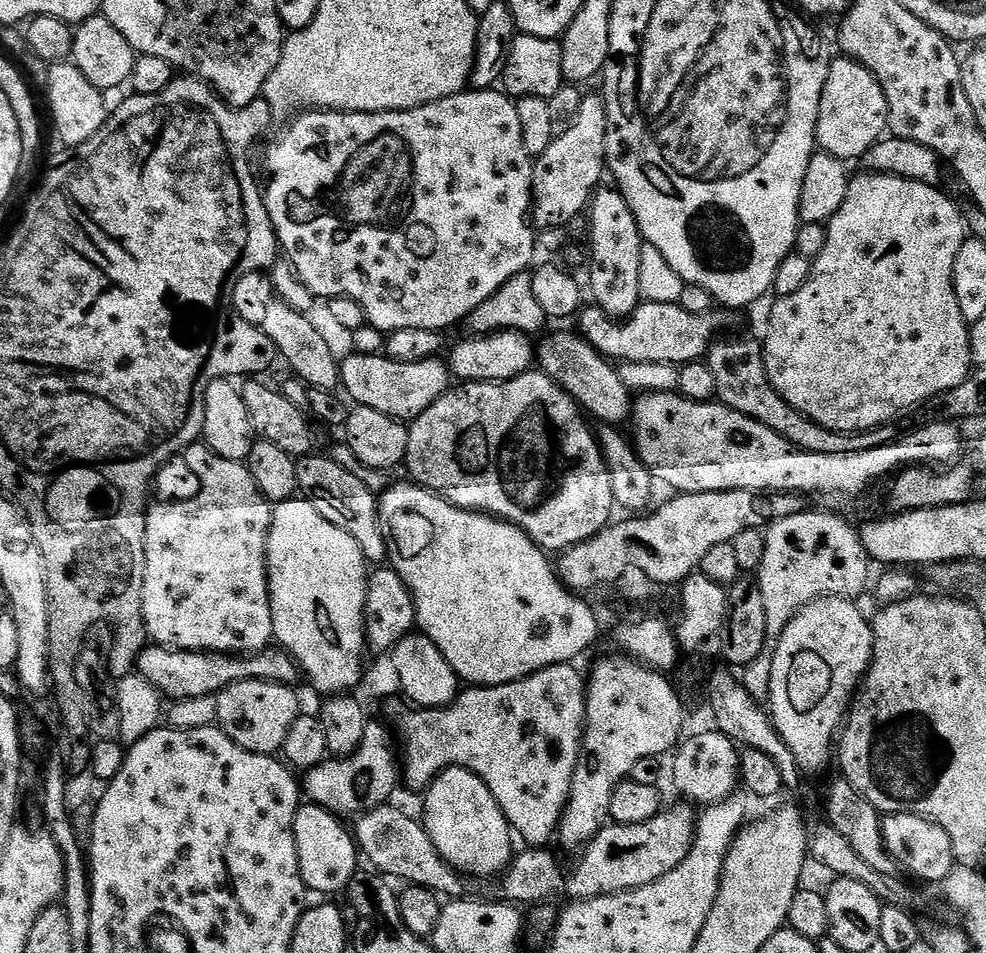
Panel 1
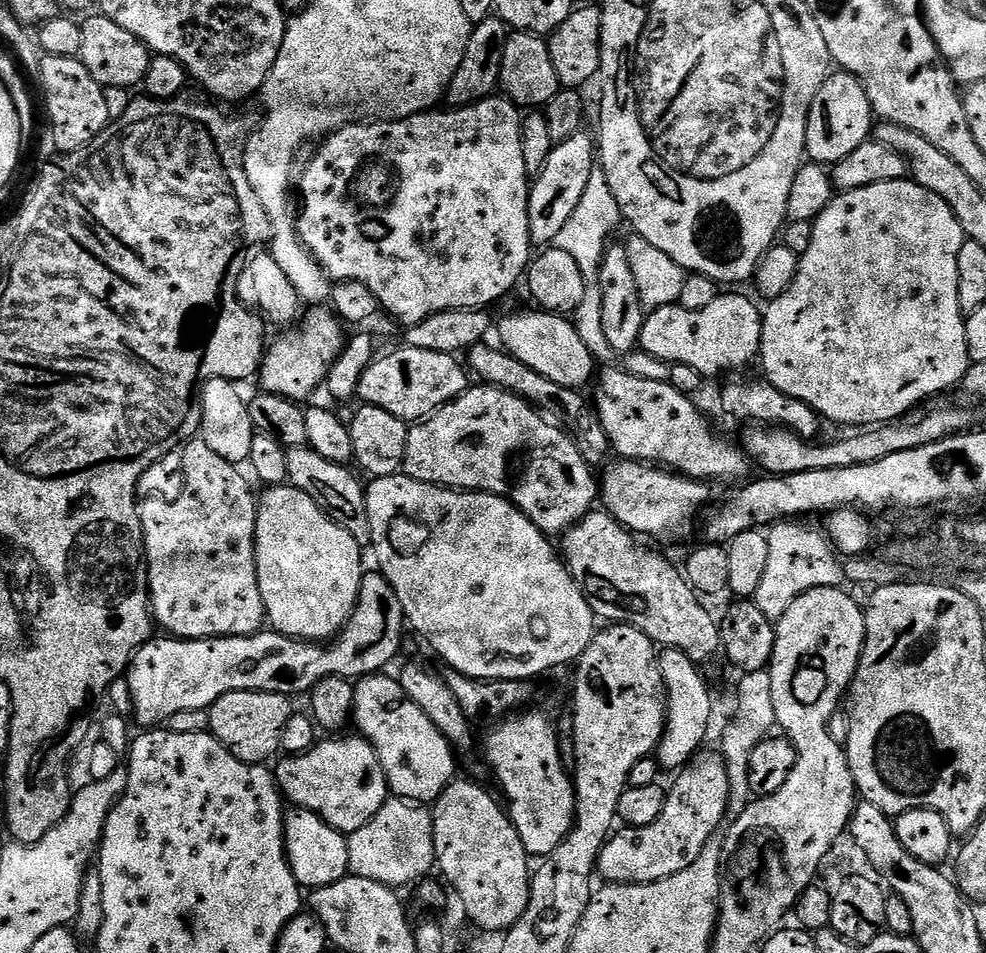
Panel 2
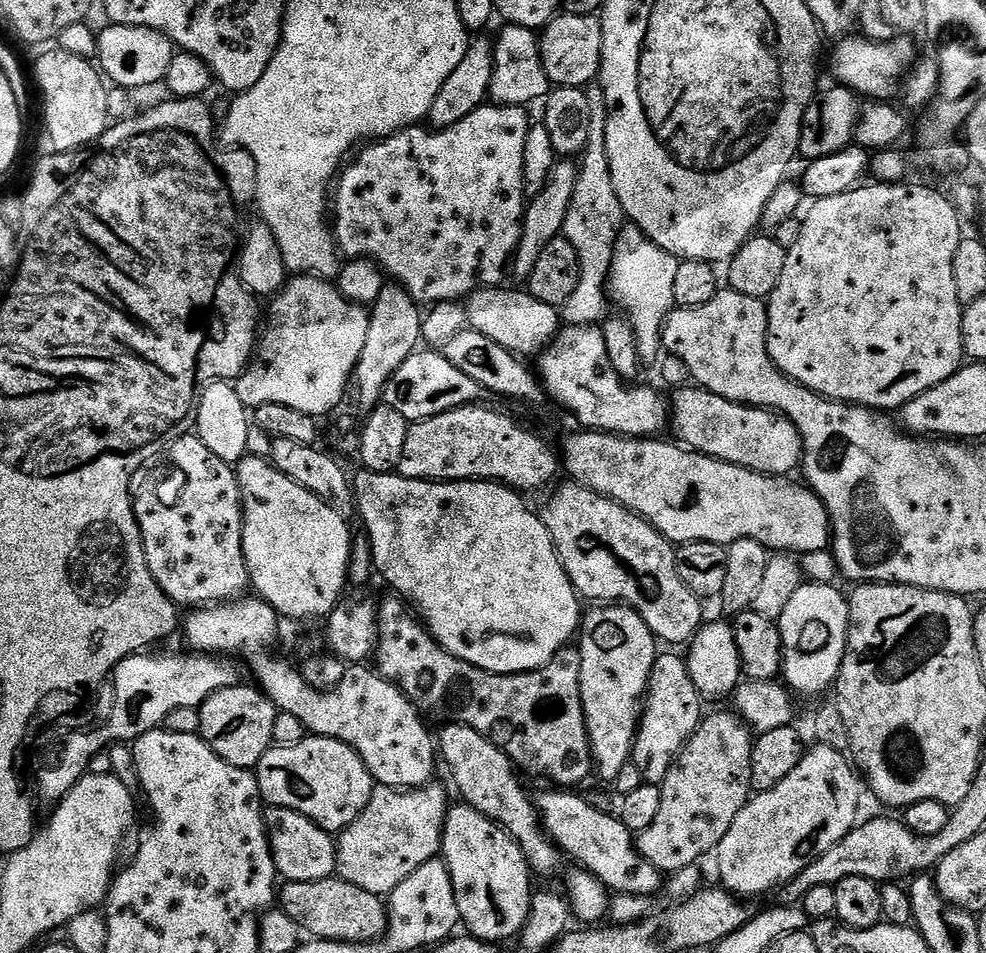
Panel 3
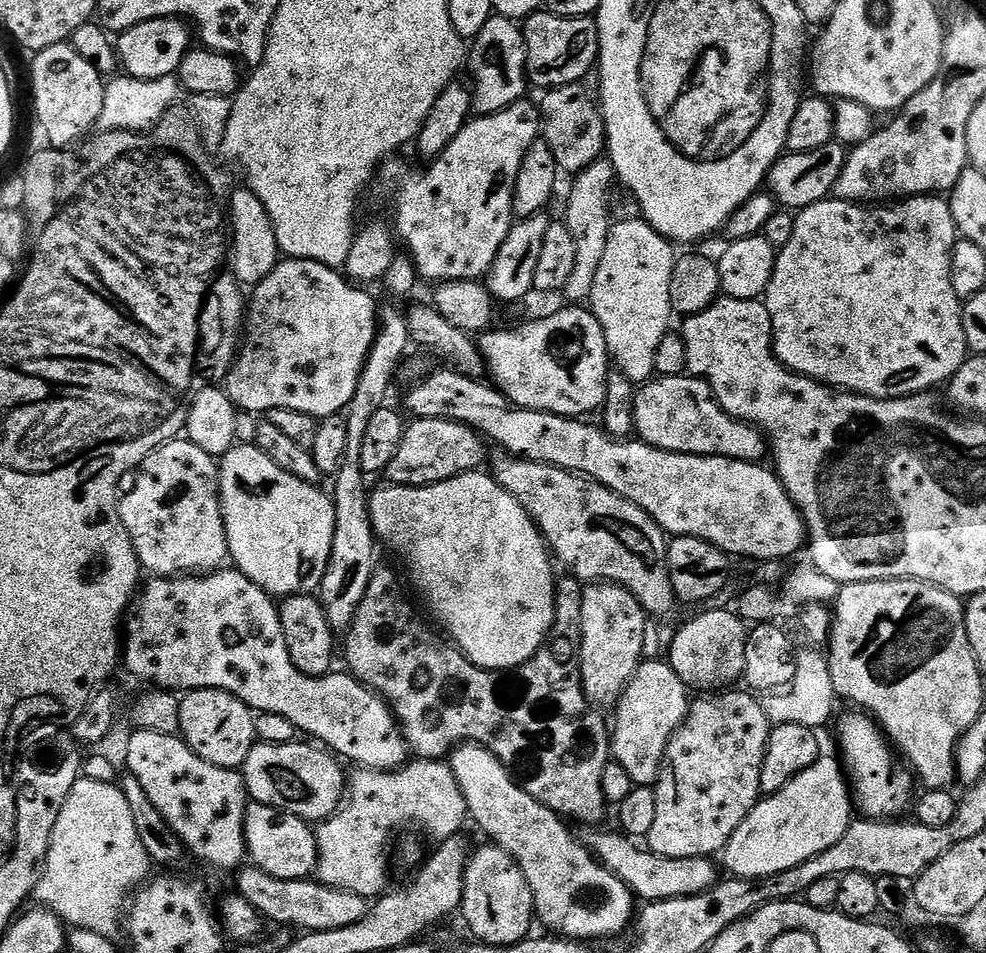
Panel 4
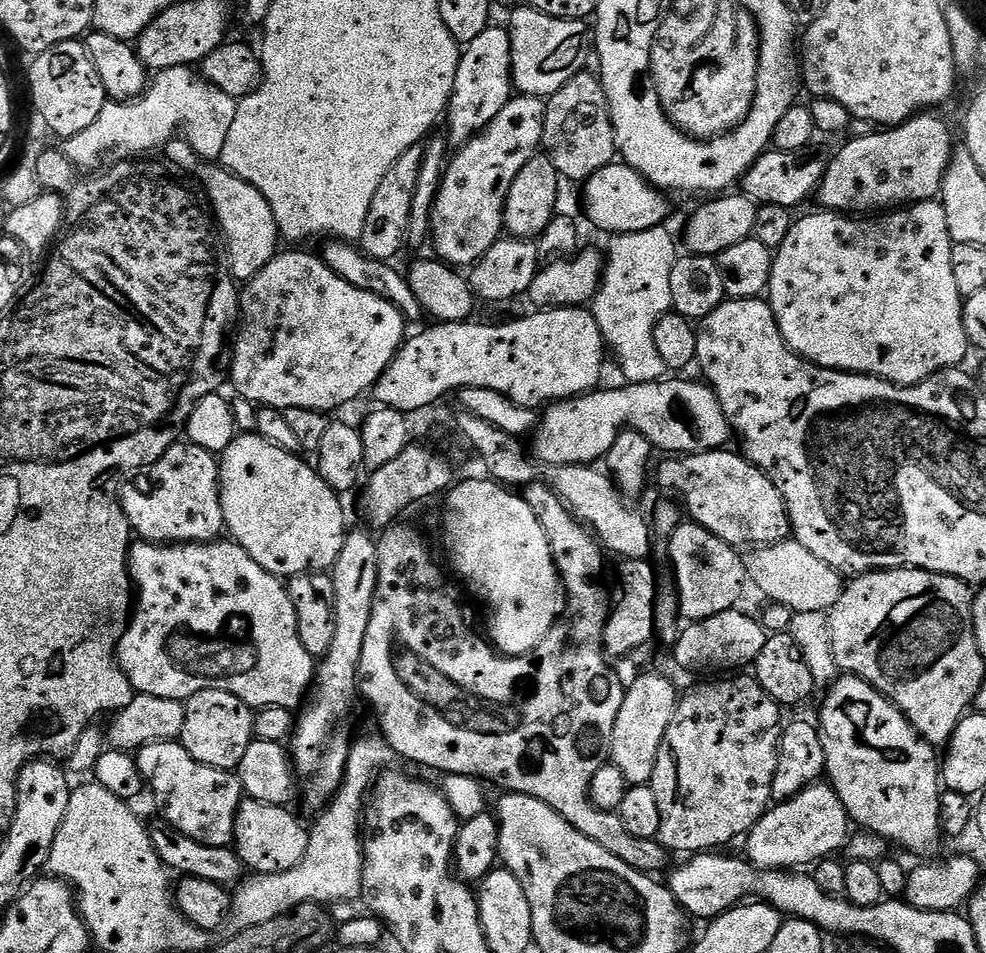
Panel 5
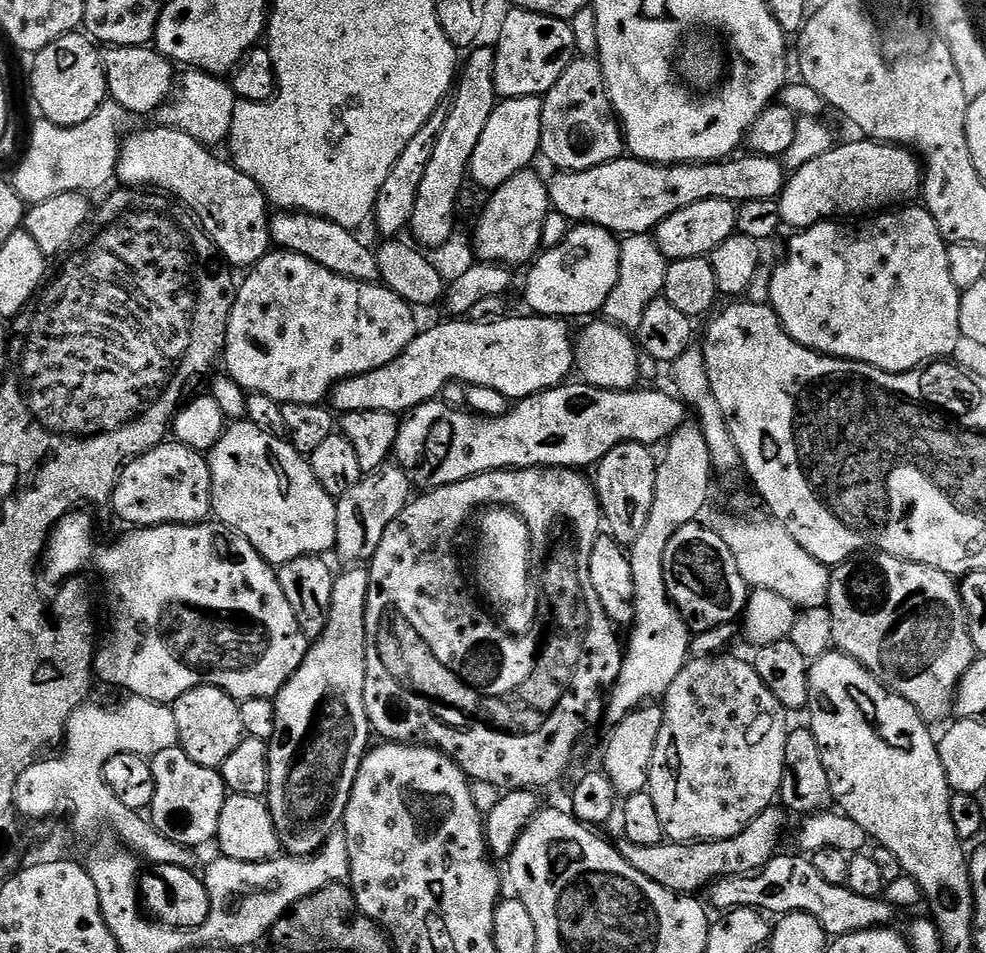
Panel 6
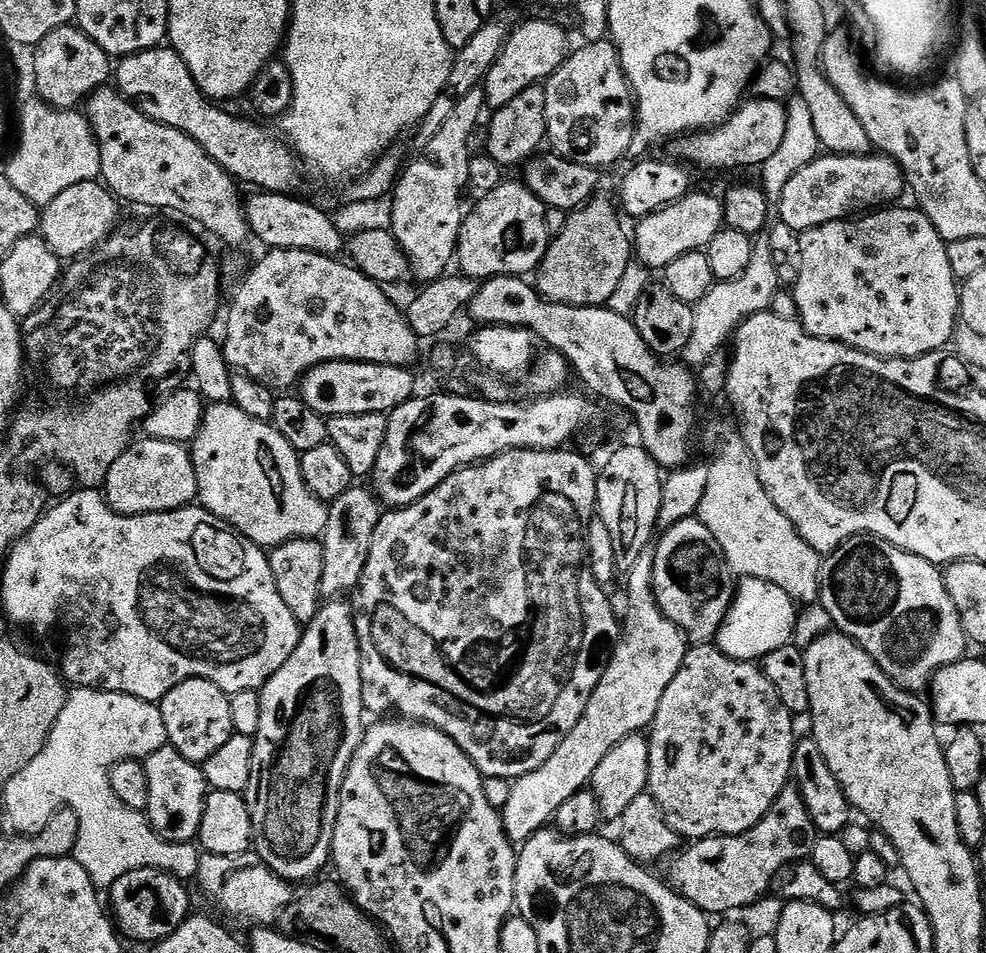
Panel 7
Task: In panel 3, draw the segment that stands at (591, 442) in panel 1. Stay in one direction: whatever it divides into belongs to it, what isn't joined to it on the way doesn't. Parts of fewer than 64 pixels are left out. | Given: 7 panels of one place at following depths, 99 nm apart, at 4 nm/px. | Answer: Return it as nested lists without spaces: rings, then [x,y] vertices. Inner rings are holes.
[[[483,403],[467,404],[465,408],[455,408],[446,414],[438,414],[429,420],[417,420],[406,434],[406,446],[402,450],[399,475],[411,480],[451,482],[453,480],[491,480],[529,494],[535,488],[544,488],[559,473],[561,461],[552,453],[552,448],[540,436],[535,436],[528,428],[523,428],[512,416],[499,412],[496,408],[483,408]]]

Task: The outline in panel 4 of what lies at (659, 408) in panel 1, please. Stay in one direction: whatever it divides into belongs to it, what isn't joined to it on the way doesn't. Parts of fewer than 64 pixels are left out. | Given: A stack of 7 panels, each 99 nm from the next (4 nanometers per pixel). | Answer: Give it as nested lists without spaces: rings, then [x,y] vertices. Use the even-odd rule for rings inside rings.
[[[584,306],[564,307],[568,308],[552,312],[541,320],[520,324],[517,328],[504,328],[501,332],[489,330],[479,337],[478,347],[491,383],[504,393],[510,403],[559,416],[588,418],[591,412],[599,413],[603,409],[604,400],[608,397],[610,357],[602,343],[598,318],[594,318],[594,314]]]

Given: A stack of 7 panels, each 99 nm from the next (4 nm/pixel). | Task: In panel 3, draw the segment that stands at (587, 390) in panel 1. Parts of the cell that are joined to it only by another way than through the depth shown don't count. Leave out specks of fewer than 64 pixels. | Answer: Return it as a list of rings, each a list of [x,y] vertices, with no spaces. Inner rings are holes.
[[[509,286],[482,288],[467,297],[467,327],[478,334],[486,334],[490,342],[498,342],[506,350],[516,353],[521,358],[535,357],[555,339],[562,327],[562,316],[559,311],[546,302],[538,302],[527,290],[515,292]]]

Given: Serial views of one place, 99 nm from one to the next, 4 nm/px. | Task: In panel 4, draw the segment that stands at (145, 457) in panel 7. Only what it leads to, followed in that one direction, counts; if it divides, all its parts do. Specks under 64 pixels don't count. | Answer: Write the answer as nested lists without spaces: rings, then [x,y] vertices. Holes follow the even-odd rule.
[[[177,438],[166,442],[145,458],[135,473],[132,489],[120,497],[120,517],[130,534],[141,569],[156,578],[181,574],[207,574],[229,563],[228,539],[220,505],[220,466],[217,457],[206,454],[193,440]]]

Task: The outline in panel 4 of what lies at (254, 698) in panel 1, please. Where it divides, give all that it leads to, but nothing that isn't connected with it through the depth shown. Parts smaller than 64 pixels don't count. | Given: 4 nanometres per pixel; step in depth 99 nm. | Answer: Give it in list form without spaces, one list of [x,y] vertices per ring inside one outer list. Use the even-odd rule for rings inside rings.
[[[193,688],[181,699],[179,735],[198,758],[233,770],[243,769],[246,754],[258,743],[253,709],[229,692],[213,688]]]

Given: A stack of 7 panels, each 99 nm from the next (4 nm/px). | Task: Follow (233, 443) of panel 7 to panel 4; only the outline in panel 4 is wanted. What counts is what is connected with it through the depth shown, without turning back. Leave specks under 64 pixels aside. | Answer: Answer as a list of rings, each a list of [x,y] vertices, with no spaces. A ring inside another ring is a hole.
[[[237,443],[222,457],[219,461],[219,466],[220,505],[222,506],[222,514],[224,515],[224,525],[226,526],[228,555],[236,571],[243,574],[246,578],[250,578],[250,582],[257,584],[263,592],[268,593],[273,598],[303,596],[315,593],[319,589],[322,578],[328,569],[331,546],[334,544],[335,506],[333,504],[333,497],[327,491],[324,493],[322,490],[323,487],[302,482],[302,478],[294,478],[294,474],[286,474],[286,470],[282,470],[282,466],[277,466],[271,458],[266,458],[266,454],[262,454],[262,450],[258,450],[255,444]]]

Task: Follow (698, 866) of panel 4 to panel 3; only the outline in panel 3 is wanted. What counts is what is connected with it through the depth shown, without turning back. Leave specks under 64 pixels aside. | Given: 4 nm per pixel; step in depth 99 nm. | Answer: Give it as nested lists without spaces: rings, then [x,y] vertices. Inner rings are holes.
[[[548,790],[535,797],[536,810],[548,839],[565,857],[573,856],[583,871],[595,876],[609,893],[652,898],[662,888],[662,873],[636,849],[634,833],[615,815],[607,816],[572,790]]]

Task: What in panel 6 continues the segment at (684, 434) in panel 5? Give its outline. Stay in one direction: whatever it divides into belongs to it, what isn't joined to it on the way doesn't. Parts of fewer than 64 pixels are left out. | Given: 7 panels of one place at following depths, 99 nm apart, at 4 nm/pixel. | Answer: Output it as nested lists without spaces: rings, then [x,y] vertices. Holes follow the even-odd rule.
[[[565,382],[559,388],[548,388],[525,400],[513,403],[502,416],[482,416],[445,404],[437,398],[413,408],[401,419],[396,439],[395,463],[408,473],[408,479],[420,490],[433,486],[441,488],[462,482],[483,472],[496,472],[500,468],[574,468],[588,470],[619,444],[646,444],[667,441],[686,420],[686,405],[671,391],[640,392],[629,390],[615,392],[595,388],[583,382]]]

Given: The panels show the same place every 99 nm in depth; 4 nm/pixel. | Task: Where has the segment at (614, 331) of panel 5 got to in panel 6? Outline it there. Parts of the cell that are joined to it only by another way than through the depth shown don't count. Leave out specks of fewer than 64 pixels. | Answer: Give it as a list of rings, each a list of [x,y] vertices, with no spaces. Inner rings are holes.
[[[651,235],[625,236],[620,243],[620,265],[618,266],[618,280],[606,298],[602,309],[603,319],[610,324],[617,324],[619,328],[634,330],[638,322],[642,322],[642,314],[650,302],[661,299],[666,270],[670,261],[664,257],[662,250],[658,250],[655,239]]]

